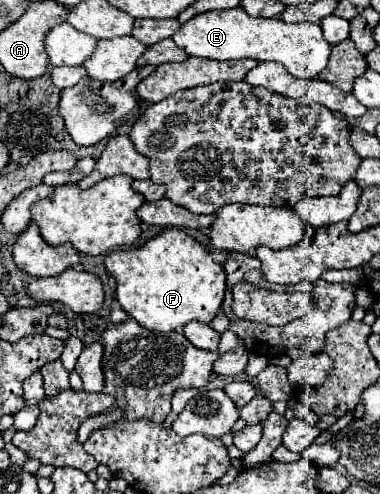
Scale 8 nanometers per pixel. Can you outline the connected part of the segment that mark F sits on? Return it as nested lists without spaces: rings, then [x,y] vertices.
[[[177,228],[159,232],[143,246],[109,252],[105,268],[117,282],[115,298],[121,308],[147,330],[179,330],[191,320],[209,324],[225,296],[223,266],[213,262],[205,246]]]

